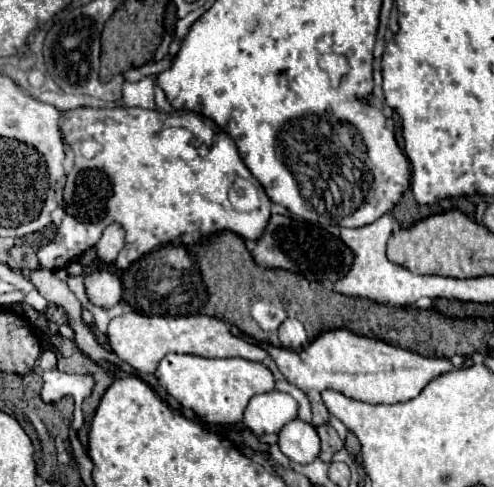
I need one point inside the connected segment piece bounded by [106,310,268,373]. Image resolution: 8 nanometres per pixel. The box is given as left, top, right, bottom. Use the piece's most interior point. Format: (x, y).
(141, 340)

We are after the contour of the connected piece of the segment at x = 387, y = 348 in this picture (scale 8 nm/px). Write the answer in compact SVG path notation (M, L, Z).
M348 329L324 331L312 343L308 343L308 347L304 347L300 353L284 347L274 347L270 343L264 343L264 349L276 361L282 375L310 397L314 427L328 423L326 405L320 401L322 391L326 389L340 391L346 397L366 403L402 403L420 395L420 391L438 375L454 371L450 359L422 357L414 351L394 347L380 339L356 335Z

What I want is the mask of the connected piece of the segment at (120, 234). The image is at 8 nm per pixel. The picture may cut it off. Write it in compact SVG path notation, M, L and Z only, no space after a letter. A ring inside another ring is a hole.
M118 223L108 225L96 247L98 247L98 257L102 261L114 261L124 247L124 229L122 229L122 225L118 225Z

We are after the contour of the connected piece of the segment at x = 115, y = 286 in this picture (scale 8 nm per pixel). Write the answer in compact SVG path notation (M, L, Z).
M96 271L84 277L84 287L88 299L102 309L114 307L122 297L120 279L108 271Z

